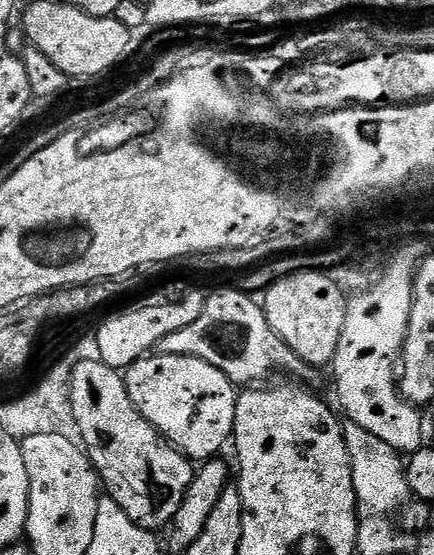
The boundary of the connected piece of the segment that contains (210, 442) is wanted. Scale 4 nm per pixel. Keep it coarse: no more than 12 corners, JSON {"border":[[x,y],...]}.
{"border":[[156,352],[123,375],[138,412],[193,463],[229,445],[238,390]]}

